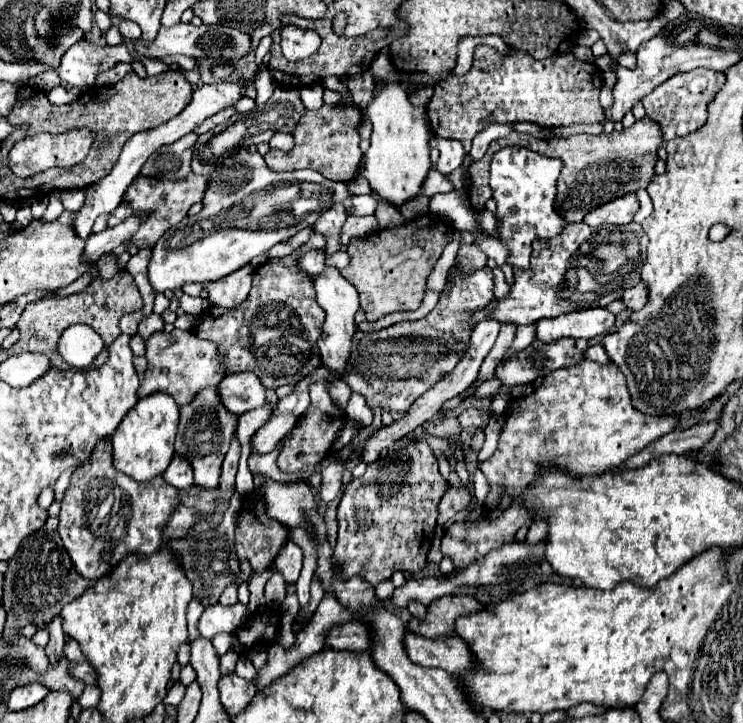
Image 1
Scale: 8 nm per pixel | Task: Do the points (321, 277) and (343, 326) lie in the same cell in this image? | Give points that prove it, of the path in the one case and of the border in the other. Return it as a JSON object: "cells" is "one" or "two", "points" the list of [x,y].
{"cells":"one","points":[[334,302]]}

